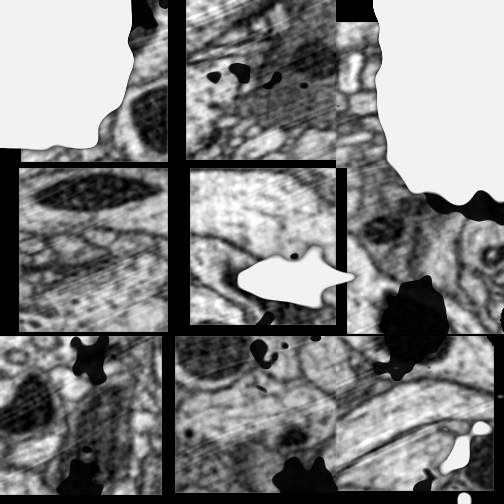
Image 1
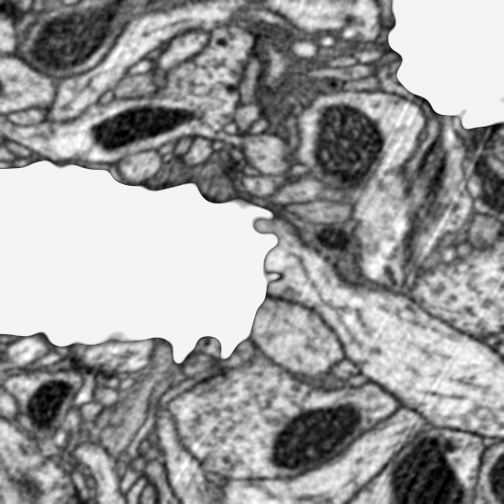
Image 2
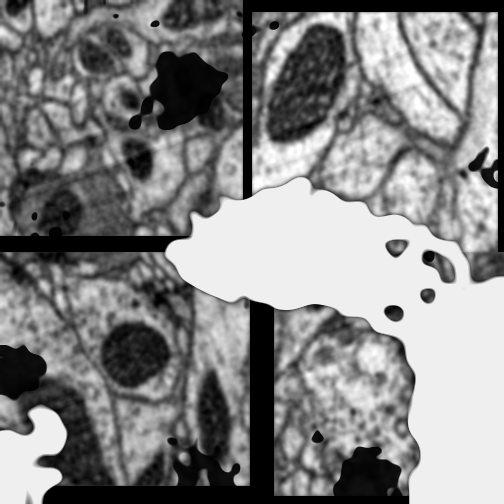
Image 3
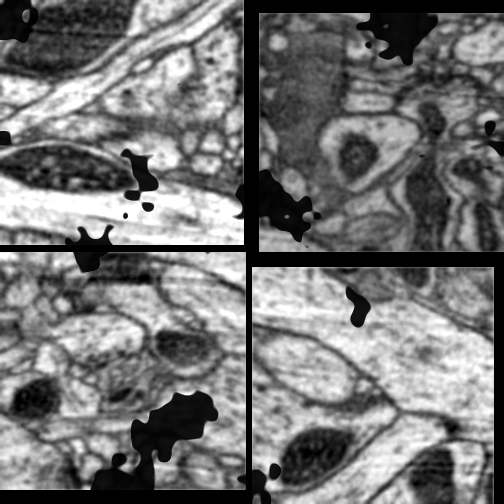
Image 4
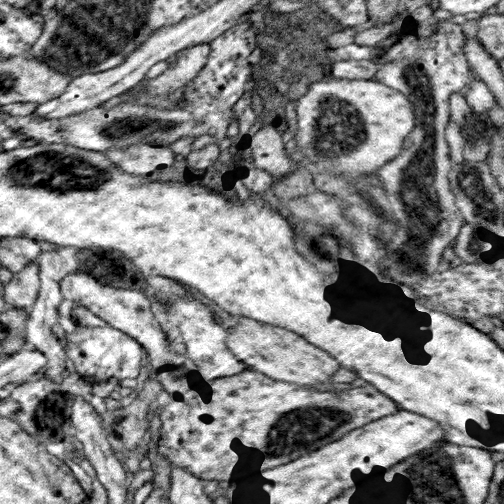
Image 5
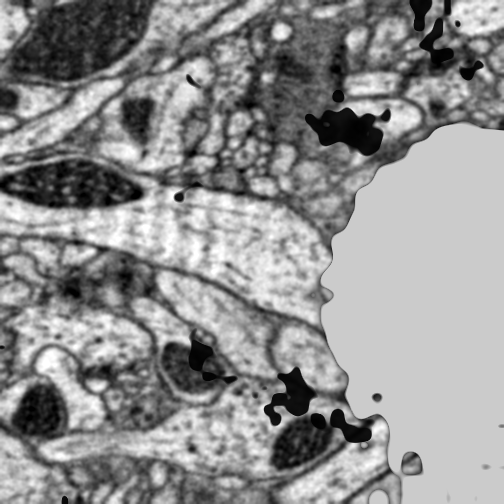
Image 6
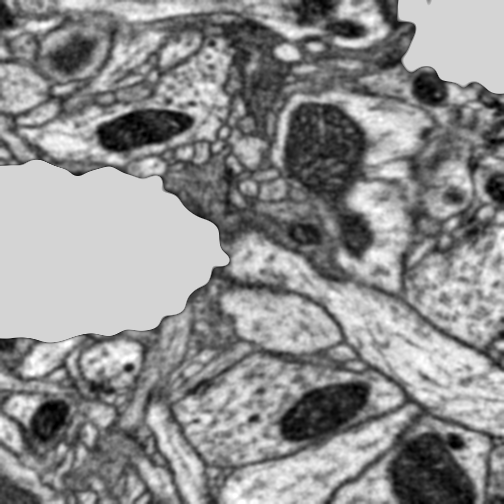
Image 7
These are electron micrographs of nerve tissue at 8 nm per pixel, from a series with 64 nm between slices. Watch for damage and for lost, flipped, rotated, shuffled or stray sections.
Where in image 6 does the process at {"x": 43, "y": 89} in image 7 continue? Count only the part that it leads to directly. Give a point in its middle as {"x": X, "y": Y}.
{"x": 27, "y": 101}

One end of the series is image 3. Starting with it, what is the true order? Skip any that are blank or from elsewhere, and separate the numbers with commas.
3, 1, 6, 4, 5, 2, 7

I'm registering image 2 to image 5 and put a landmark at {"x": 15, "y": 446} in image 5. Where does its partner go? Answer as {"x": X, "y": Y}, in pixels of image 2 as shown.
{"x": 6, "y": 445}

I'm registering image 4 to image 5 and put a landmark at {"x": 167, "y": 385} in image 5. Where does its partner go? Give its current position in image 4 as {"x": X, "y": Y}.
{"x": 172, "y": 360}

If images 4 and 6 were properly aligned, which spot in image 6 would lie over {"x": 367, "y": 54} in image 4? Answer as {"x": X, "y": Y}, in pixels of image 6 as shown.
{"x": 366, "y": 34}

